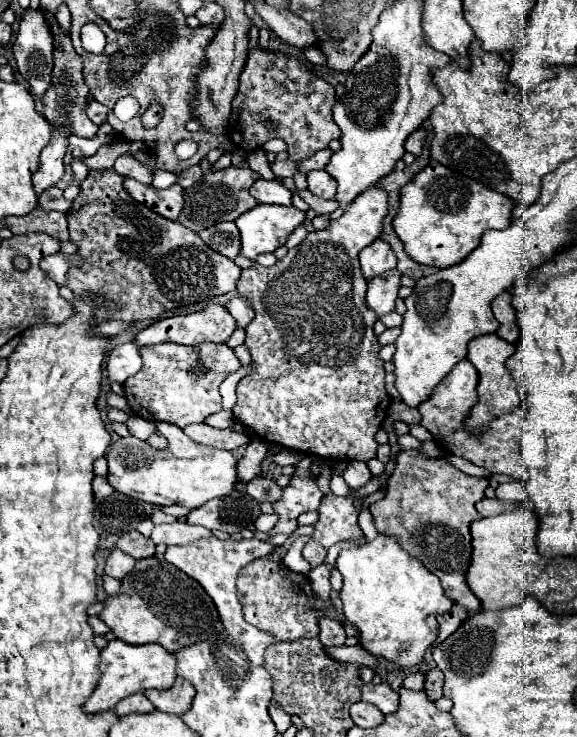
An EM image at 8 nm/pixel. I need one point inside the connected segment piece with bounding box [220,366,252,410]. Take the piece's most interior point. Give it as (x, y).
(228, 388)

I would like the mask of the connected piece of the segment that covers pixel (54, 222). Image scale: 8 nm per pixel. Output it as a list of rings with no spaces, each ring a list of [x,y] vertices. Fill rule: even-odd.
[[[36,208],[26,216],[10,216],[4,220],[4,224],[12,230],[12,234],[44,232],[60,242],[68,240],[68,220],[64,212],[44,212]]]

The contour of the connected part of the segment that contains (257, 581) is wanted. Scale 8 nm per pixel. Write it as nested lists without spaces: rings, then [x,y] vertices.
[[[272,554],[256,558],[256,562],[244,566],[240,570],[240,578],[236,580],[236,588],[244,610],[244,620],[258,630],[272,634],[278,642],[318,636],[318,622],[322,618],[334,618],[344,624],[344,620],[336,616],[332,602],[320,600],[314,594],[308,576],[292,572],[284,566],[282,560],[272,560]]]

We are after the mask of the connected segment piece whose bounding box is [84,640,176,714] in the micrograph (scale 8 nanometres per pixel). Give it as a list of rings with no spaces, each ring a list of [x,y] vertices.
[[[112,640],[102,650],[102,674],[100,674],[96,690],[86,700],[84,710],[90,714],[112,710],[118,700],[130,694],[144,692],[148,688],[164,690],[164,688],[170,688],[174,680],[176,680],[176,656],[168,654],[168,650],[164,650],[160,644],[132,646],[122,640]]]

